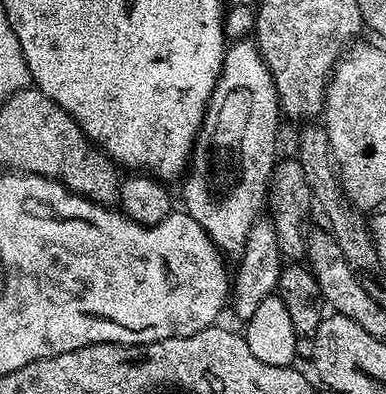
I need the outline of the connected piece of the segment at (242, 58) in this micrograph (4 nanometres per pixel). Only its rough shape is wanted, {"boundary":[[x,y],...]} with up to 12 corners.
{"boundary":[[232,40],[182,208],[242,254],[277,160],[277,87]]}

